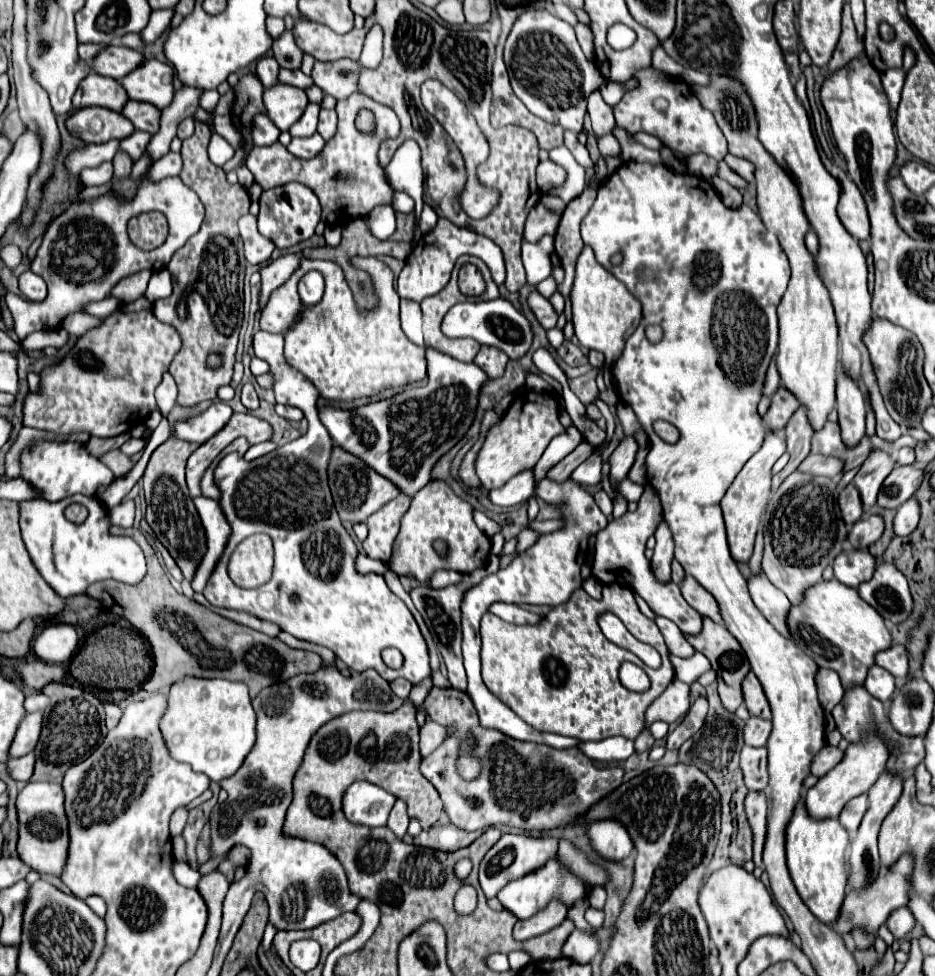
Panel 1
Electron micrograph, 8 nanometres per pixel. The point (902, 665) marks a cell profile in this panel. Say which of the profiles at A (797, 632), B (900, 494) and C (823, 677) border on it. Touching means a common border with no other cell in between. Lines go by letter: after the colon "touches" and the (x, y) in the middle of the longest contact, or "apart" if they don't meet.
A: touches (881, 651)
B: apart
C: apart

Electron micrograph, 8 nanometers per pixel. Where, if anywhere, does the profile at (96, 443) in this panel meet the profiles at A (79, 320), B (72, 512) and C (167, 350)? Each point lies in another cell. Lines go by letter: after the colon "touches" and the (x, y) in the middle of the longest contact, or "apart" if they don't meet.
A: apart
B: apart
C: touches (110, 436)

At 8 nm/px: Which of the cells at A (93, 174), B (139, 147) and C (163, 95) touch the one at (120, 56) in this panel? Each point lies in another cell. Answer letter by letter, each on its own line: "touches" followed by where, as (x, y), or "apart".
A: apart
B: apart
C: touches (134, 69)

